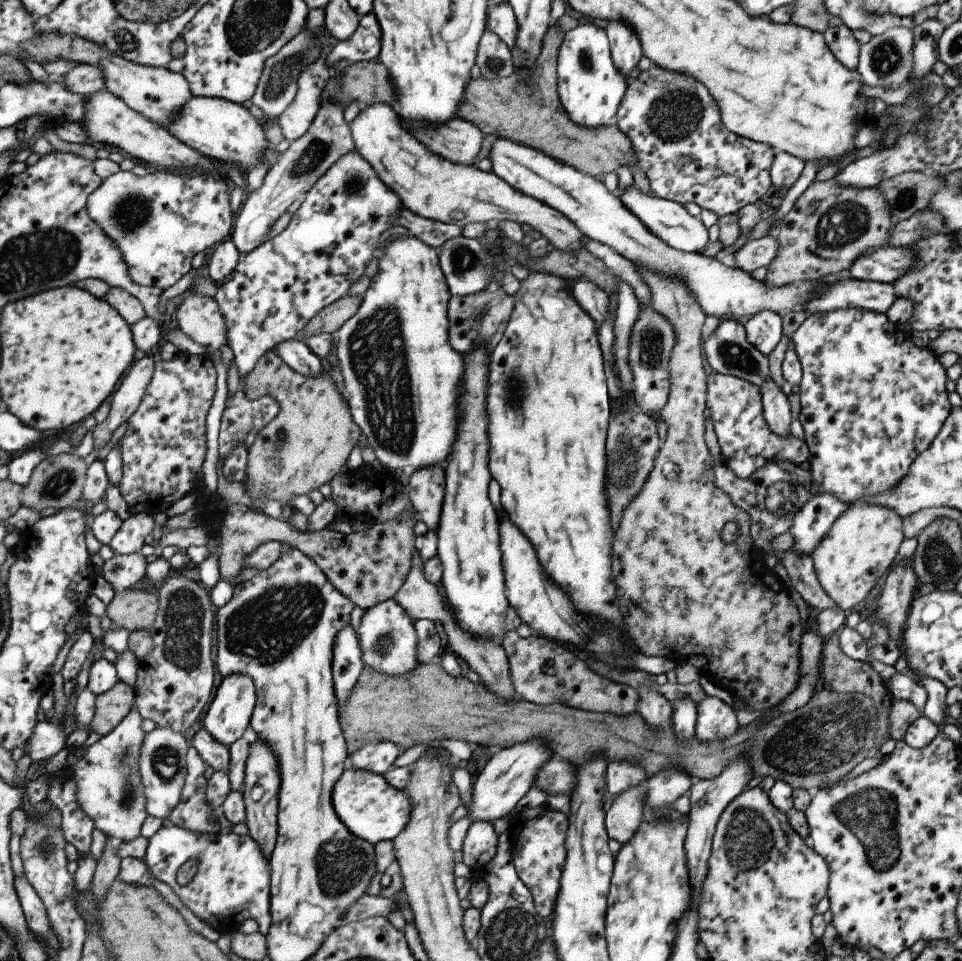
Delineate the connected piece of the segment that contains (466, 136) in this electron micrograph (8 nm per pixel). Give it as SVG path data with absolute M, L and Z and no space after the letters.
M460 118L450 120L448 124L438 128L416 130L414 136L432 152L458 164L476 164L478 152L482 150L482 141L485 138L480 128Z

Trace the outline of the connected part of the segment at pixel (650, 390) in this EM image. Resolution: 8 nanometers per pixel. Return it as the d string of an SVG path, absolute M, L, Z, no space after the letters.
M651 304L642 306L638 313L638 320L632 326L632 338L630 339L630 354L628 364L632 368L634 380L632 380L632 398L640 406L644 414L653 418L666 406L670 394L670 374L668 374L668 362L672 348L676 344L676 334L672 324L658 314Z

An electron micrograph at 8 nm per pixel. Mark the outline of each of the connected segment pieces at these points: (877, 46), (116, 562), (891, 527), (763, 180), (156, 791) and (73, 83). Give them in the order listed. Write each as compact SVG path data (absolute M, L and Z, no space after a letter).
M908 27L887 30L879 35L872 35L868 43L860 46L857 71L863 84L870 87L896 87L904 84L912 74L912 53L914 52L914 32Z
M140 552L127 555L115 555L103 562L102 575L116 591L131 589L136 582L145 577L148 566L146 558Z
M864 500L850 503L848 510L832 524L828 534L820 540L811 554L813 566L822 590L836 602L838 609L849 613L856 604L866 601L870 590L886 570L890 570L900 545L905 539L903 518L894 510L870 504Z
M651 65L637 78L628 77L626 94L613 123L631 140L640 169L646 174L652 192L662 200L682 206L694 202L720 217L737 214L744 206L758 202L773 186L770 169L776 152L772 146L730 132L723 125L718 104L712 100L704 84L690 76Z
M156 726L154 730L144 734L140 758L136 762L140 770L140 780L144 786L146 812L150 816L167 821L173 808L180 802L187 772L188 744L182 732L174 732L168 726Z
M82 64L70 70L59 78L61 84L76 94L94 94L100 90L106 90L106 82L102 76L102 70L94 64Z

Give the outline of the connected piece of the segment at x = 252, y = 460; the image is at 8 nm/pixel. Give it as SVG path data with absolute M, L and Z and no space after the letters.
M268 351L254 366L254 370L244 378L244 394L248 400L263 396L271 396L279 406L276 418L266 424L257 433L254 443L248 449L246 479L241 483L242 488L248 488L248 495L255 500L278 500L282 505L289 503L290 498L302 494L310 494L320 486L330 482L342 467L348 462L352 448L363 432L360 426L352 420L348 403L336 390L336 384L325 366L324 374L312 378L302 376L292 370L280 356L273 351Z

